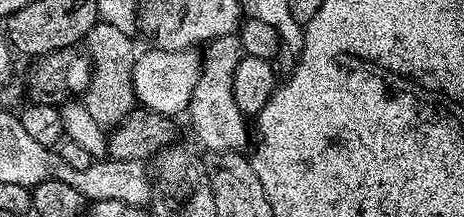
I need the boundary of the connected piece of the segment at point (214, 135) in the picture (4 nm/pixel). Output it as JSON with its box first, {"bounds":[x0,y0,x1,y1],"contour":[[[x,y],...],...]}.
{"bounds":[186,35,250,153],"contour":[[[224,35],[220,39],[213,39],[207,44],[207,53],[203,56],[200,76],[197,79],[196,88],[193,89],[192,100],[186,110],[187,117],[192,118],[193,131],[200,138],[200,143],[206,150],[211,153],[222,151],[239,151],[245,150],[244,146],[250,143],[250,123],[244,115],[242,109],[238,109],[238,101],[234,97],[234,73],[238,69],[240,60],[244,58],[244,50],[240,47],[240,40],[236,35]]]}

